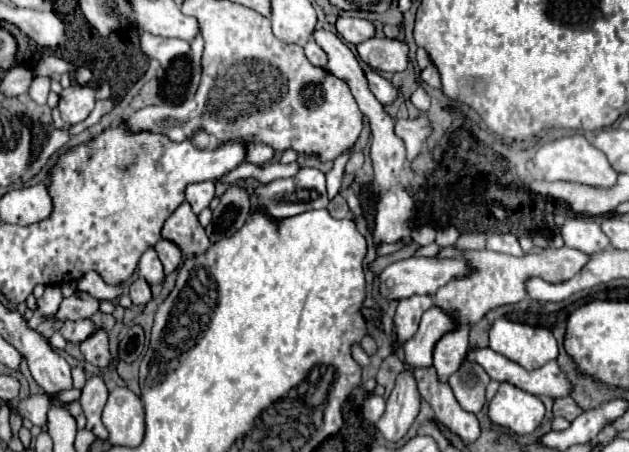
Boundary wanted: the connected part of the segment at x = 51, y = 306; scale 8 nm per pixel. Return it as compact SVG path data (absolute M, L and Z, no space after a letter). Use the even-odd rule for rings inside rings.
M48 285L42 299L38 299L38 311L34 313L34 317L28 321L28 327L30 329L36 329L44 319L50 319L56 311L58 311L58 305L62 301L62 291L58 285Z

